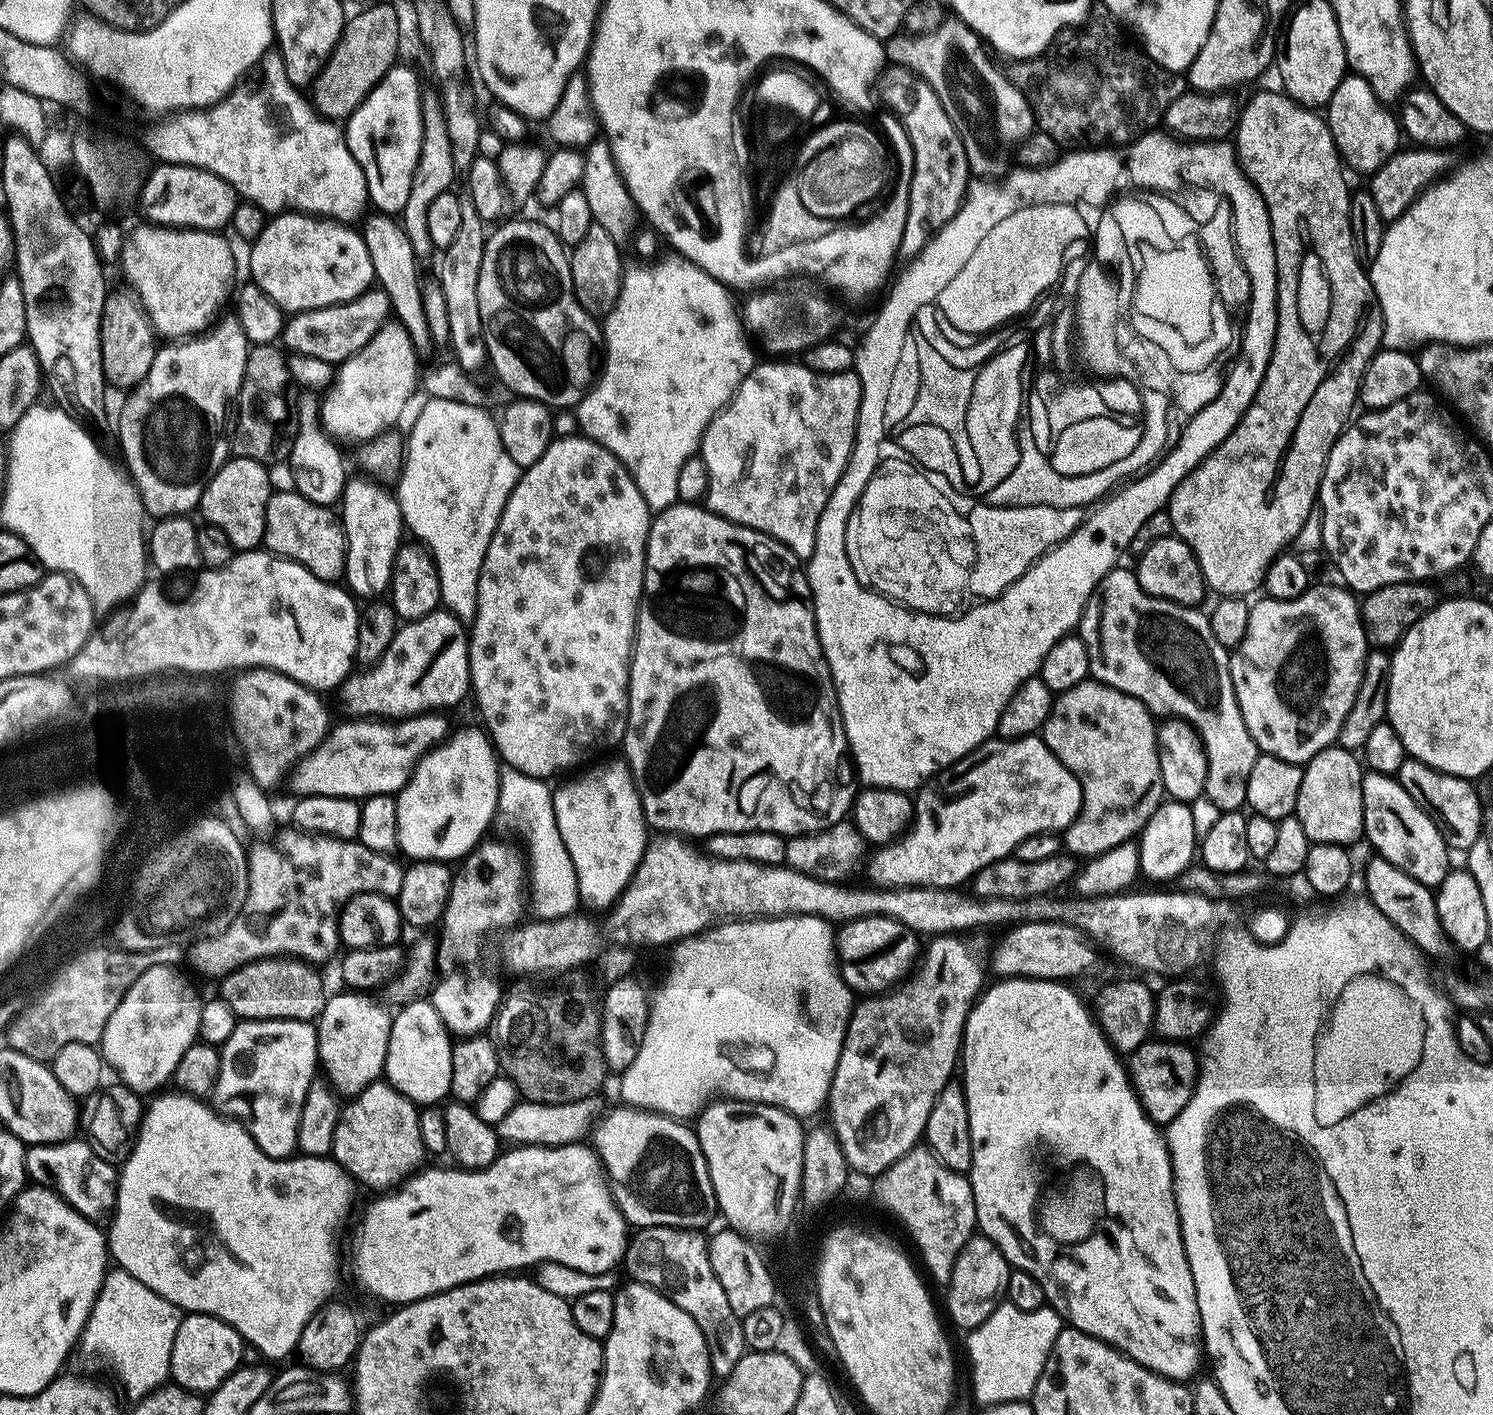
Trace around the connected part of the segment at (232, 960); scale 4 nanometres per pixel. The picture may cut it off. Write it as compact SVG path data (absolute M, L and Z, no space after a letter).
M288 826L285 832L277 834L273 844L256 844L253 848L251 845L248 852L248 893L242 910L234 922L226 926L226 930L216 936L197 939L187 949L187 963L192 963L194 971L217 978L229 976L234 970L255 960L295 958L320 966L323 960L330 959L332 955L335 957L336 948L341 947L340 909L350 898L363 892L394 898L402 890L404 868L392 859L396 858L370 850L359 839L339 840L337 836L322 836Z

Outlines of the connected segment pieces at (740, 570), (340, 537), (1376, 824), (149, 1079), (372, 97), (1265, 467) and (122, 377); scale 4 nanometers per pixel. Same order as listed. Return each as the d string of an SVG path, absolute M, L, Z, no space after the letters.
M677 502L653 515L644 563L644 595L640 598L636 640L632 644L628 728L622 741L622 756L632 771L649 829L685 838L707 838L723 832L776 832L791 838L804 836L807 832L821 832L823 828L841 823L849 815L858 791L858 780L850 759L836 687L818 638L808 573L797 564L796 557L784 544L769 540L758 530L730 522L699 503Z
M273 491L266 506L266 530L264 531L263 547L273 556L283 556L285 560L293 560L302 566L306 566L306 570L310 570L310 574L314 574L318 578L333 582L339 581L344 575L344 567L346 566L348 539L344 536L341 517L337 513L335 516L332 511L333 509L329 505L320 505L308 501L298 491Z
M1365 771L1362 778L1362 806L1364 807L1364 836L1376 849L1375 855L1388 860L1398 870L1410 874L1426 887L1435 889L1450 871L1448 843L1442 838L1436 822L1406 794L1400 781L1380 772Z
M159 964L140 975L103 1030L100 1049L105 1063L116 1069L123 1085L142 1096L171 1081L182 1055L199 1037L203 997L175 968Z
M397 63L370 90L370 94L346 121L344 137L350 154L362 166L371 207L380 214L400 214L406 206L418 154L422 150L424 114L420 104L420 80L412 68Z
M1283 91L1260 92L1239 113L1234 129L1234 147L1241 170L1254 182L1254 186L1266 202L1266 210L1270 210L1270 226L1274 234L1274 254L1278 266L1278 302L1276 303L1278 330L1272 347L1270 366L1266 370L1266 378L1262 378L1262 386L1258 386L1258 394L1254 398L1250 410L1246 410L1246 414L1242 414L1238 426L1234 426L1234 430L1230 430L1227 438L1193 472L1186 474L1186 478L1182 478L1182 482L1178 482L1178 486L1172 492L1172 497L1168 499L1166 511L1170 516L1170 522L1173 523L1173 533L1181 540L1186 541L1192 553L1195 554L1204 575L1205 585L1211 591L1213 588L1217 597L1242 596L1248 598L1251 597L1250 594L1255 588L1259 589L1263 585L1264 575L1270 562L1274 562L1274 558L1281 555L1293 543L1295 536L1305 525L1310 510L1317 507L1326 458L1336 439L1342 435L1353 419L1352 407L1357 407L1358 404L1360 380L1364 376L1365 370L1368 369L1369 362L1382 348L1384 319L1372 284L1368 281L1365 265L1360 263L1354 250L1354 238L1350 230L1350 202L1352 201L1350 187L1348 188L1348 180L1344 177L1346 168L1340 159L1340 151L1334 146L1334 138L1328 129L1327 119L1319 111L1301 108Z
M112 290L108 293L106 302L102 306L100 341L102 342L102 366L105 381L111 387L113 384L116 388L131 390L142 382L142 378L146 378L150 370L150 362L154 362L158 340L135 295L124 292Z

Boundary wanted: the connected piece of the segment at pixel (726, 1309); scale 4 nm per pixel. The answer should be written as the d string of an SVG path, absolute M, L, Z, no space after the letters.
M654 1226L653 1228L638 1228L631 1233L628 1241L628 1248L624 1252L622 1261L623 1267L628 1267L628 1272L633 1281L637 1284L649 1284L651 1288L658 1289L666 1298L670 1298L670 1302L674 1302L674 1306L678 1306L682 1310L686 1310L686 1314L690 1314L690 1318L694 1318L694 1322L698 1322L698 1330L702 1330L702 1334L706 1338L707 1353L710 1354L710 1362L712 1373L715 1377L723 1378L730 1374L730 1371L737 1365L741 1357L744 1356L747 1348L742 1334L742 1317L734 1314L734 1310L730 1310L730 1302L726 1298L726 1290L722 1290L722 1282L718 1282L718 1278L714 1274L714 1266L710 1266L710 1254L708 1253L709 1237L703 1231L695 1228L671 1228L670 1226Z

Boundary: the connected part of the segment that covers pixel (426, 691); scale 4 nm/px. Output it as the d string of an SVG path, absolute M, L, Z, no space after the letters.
M447 610L401 623L384 657L363 670L353 671L340 685L341 706L352 718L395 722L407 720L409 716L440 714L445 711L443 708L462 703L464 695L469 695L472 682L468 669L468 634L465 621Z

